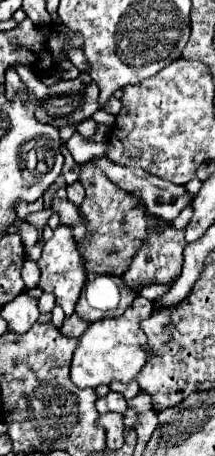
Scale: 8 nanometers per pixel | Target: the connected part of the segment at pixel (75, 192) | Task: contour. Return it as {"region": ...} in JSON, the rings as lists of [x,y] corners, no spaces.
{"region":[[[75,181],[73,185],[67,185],[67,197],[69,197],[69,201],[73,201],[75,205],[81,205],[81,201],[83,201],[83,197],[85,197],[85,191],[83,191],[83,187],[81,187],[79,181]]]}

